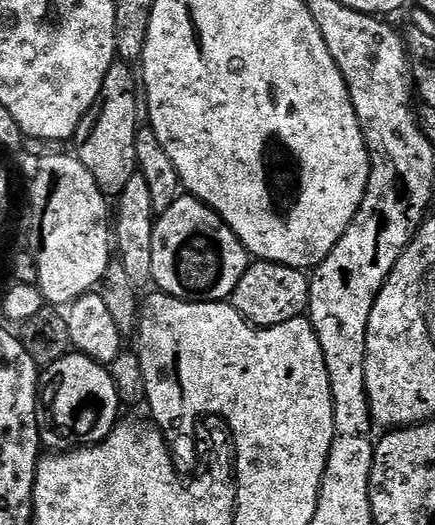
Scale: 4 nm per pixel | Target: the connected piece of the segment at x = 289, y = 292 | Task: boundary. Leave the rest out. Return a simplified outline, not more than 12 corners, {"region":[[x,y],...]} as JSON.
{"region":[[248,263],[229,302],[256,328],[300,319],[302,268]]}

